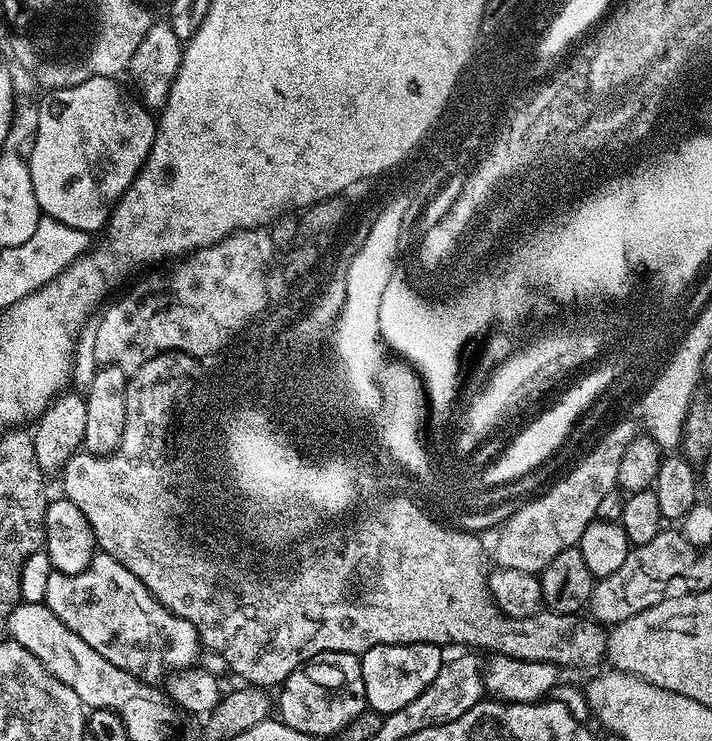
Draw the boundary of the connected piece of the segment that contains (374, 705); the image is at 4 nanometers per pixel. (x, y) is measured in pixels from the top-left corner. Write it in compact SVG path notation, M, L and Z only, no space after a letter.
M379 644L360 656L362 682L366 690L366 704L369 709L387 714L402 710L406 702L414 702L446 662L441 645L438 644Z

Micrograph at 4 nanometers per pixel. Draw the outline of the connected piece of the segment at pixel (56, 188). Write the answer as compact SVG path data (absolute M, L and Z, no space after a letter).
M89 76L86 80L76 80L67 86L57 87L56 92L52 92L44 100L44 105L39 106L36 112L37 124L34 129L36 141L32 144L32 153L27 153L26 159L30 172L30 178L33 180L34 195L37 198L37 204L41 213L45 217L64 223L66 226L73 227L74 230L80 230L89 234L96 234L96 231L103 229L109 218L112 216L112 209L120 200L121 194L125 192L134 182L134 178L140 172L140 168L146 162L146 158L152 149L152 143L156 137L157 121L154 119L153 113L145 108L139 99L127 96L122 89L116 85L117 81L110 76Z

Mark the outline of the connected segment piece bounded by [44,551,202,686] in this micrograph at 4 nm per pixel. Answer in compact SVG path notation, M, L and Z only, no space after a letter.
M97 551L88 568L78 574L62 574L54 570L46 582L44 604L91 649L96 650L114 666L118 666L118 669L129 672L146 684L159 685L159 680L163 681L169 674L193 667L202 652L196 627L178 618L169 608L163 608L141 580L134 578L134 574L126 570L126 566L122 566L105 552Z

